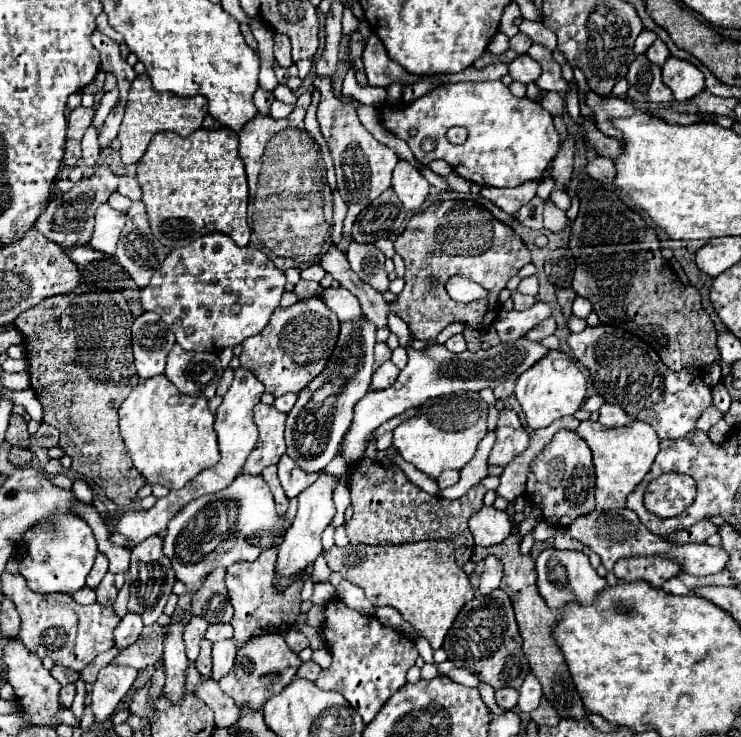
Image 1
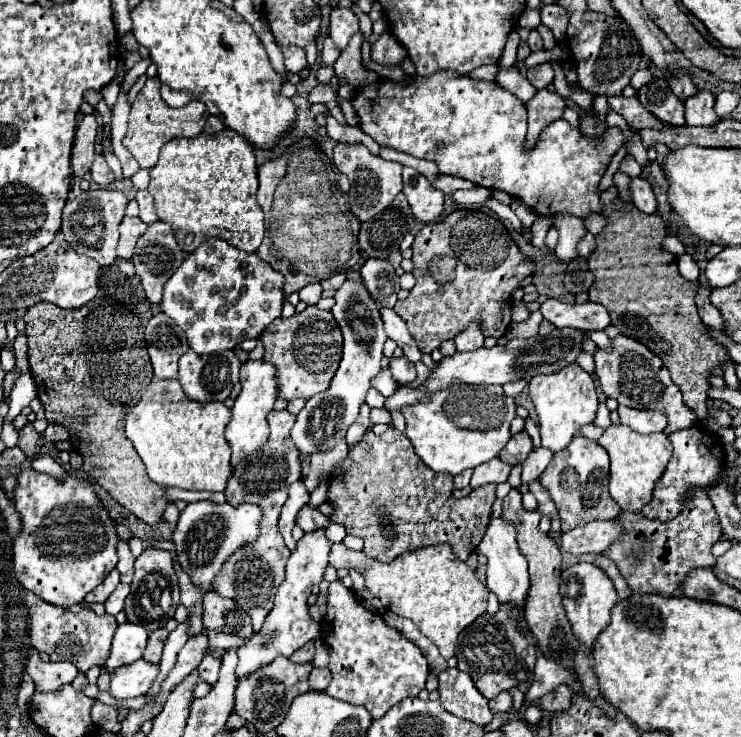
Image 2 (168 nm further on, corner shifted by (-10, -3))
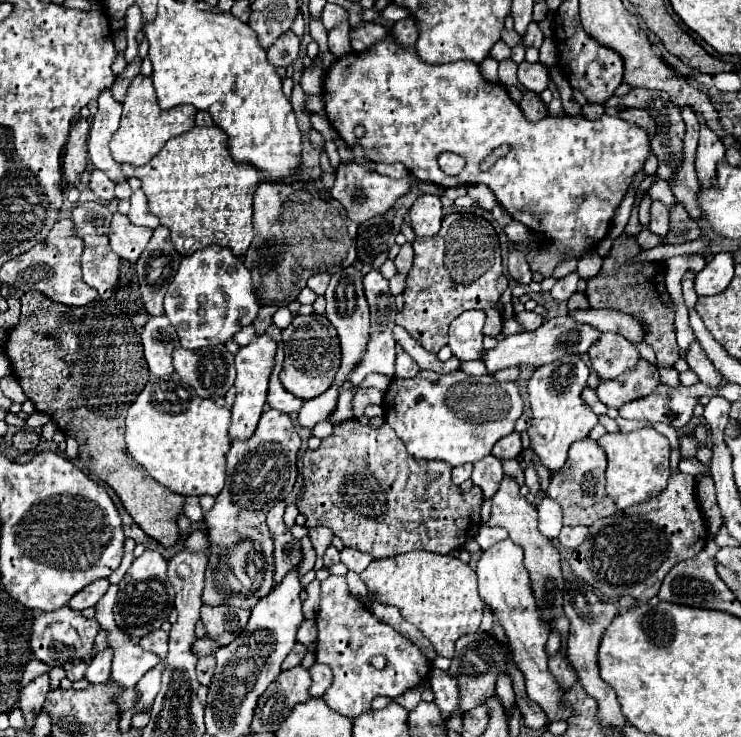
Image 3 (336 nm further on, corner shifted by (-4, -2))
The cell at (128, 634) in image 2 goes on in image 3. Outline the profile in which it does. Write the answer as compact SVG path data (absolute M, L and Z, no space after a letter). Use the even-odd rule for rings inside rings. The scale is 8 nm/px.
M103 649L101 653L97 653L85 671L85 679L89 683L105 683L111 677L111 659L113 659L113 649Z

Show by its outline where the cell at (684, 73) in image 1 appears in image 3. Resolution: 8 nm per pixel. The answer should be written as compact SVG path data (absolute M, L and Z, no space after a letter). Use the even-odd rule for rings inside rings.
M701 123L701 135L695 153L695 171L701 187L713 185L713 175L717 173L717 163L723 161L723 155L725 155L725 145L705 123Z

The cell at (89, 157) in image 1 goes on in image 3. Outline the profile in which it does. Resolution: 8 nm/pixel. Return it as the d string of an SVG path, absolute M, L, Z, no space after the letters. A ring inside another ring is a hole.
M95 169L95 171L91 173L89 187L91 187L91 191L93 191L99 199L103 199L103 201L113 201L113 199L115 199L115 193L113 193L115 183L113 183L103 171L99 171L99 169Z

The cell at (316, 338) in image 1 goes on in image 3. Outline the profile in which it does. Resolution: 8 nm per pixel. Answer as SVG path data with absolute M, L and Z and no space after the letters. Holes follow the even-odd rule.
M299 315L291 321L287 329L283 329L283 349L285 361L279 373L283 387L297 395L299 399L313 399L325 393L333 385L333 375L339 367L339 337L335 327L325 319L325 315Z

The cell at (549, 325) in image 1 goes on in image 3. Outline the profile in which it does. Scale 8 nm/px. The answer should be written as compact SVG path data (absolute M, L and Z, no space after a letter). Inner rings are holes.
M523 311L523 313L517 313L515 315L515 319L527 329L527 331L535 331L535 329L539 329L541 327L541 323L543 323L543 317L541 315L537 315L537 313L533 313L533 311Z

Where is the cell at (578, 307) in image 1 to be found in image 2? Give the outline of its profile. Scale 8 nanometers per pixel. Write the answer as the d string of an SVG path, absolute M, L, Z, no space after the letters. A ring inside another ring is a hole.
M545 300L541 304L541 314L545 320L557 328L577 328L577 330L605 330L611 324L609 312L595 302L585 304L564 304L559 300Z

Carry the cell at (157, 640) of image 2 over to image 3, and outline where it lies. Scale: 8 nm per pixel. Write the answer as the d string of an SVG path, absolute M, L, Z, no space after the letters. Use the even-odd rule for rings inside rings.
M157 629L157 631L149 633L149 635L145 635L139 645L143 649L147 649L147 651L153 651L161 659L165 659L165 655L167 655L167 641L169 641L169 635L163 629Z

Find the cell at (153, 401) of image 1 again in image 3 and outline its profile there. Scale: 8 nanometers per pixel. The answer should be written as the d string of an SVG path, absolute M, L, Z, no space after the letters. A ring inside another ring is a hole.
M157 379L145 385L135 403L127 411L127 427L125 441L131 457L163 487L179 495L213 495L217 497L225 483L225 453L229 451L229 423L231 411L227 407L219 407L211 399L201 399L189 389L185 389L179 381L173 379Z

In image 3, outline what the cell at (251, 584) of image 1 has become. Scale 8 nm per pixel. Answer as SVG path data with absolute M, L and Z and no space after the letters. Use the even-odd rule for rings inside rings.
M277 409L265 411L259 425L249 439L237 439L227 453L227 479L223 491L217 495L211 511L205 513L205 525L209 533L209 563L205 569L203 603L233 605L251 609L261 597L273 589L273 539L269 535L265 517L273 503L285 501L297 479L297 451L301 437L287 413ZM227 575L233 575L245 591L221 591L227 585Z

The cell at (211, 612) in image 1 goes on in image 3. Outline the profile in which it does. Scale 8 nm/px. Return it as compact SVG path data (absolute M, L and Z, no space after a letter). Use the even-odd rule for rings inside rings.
M201 607L201 621L205 623L207 637L213 639L217 645L229 645L247 625L249 621L247 609L237 609L237 607Z

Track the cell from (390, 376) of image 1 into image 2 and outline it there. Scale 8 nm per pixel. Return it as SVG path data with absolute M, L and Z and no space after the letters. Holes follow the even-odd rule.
M403 356L403 358L393 358L391 364L389 364L389 370L391 370L393 380L395 380L399 386L409 384L409 382L413 382L413 380L417 378L413 364L411 364L405 356Z

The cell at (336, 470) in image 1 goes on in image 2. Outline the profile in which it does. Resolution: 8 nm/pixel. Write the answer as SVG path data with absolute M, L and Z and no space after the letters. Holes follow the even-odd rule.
M305 504L305 506L301 508L301 512L297 514L297 524L301 526L303 532L311 532L311 530L315 530L315 528L327 526L327 524L329 524L329 518L323 516L317 506Z

